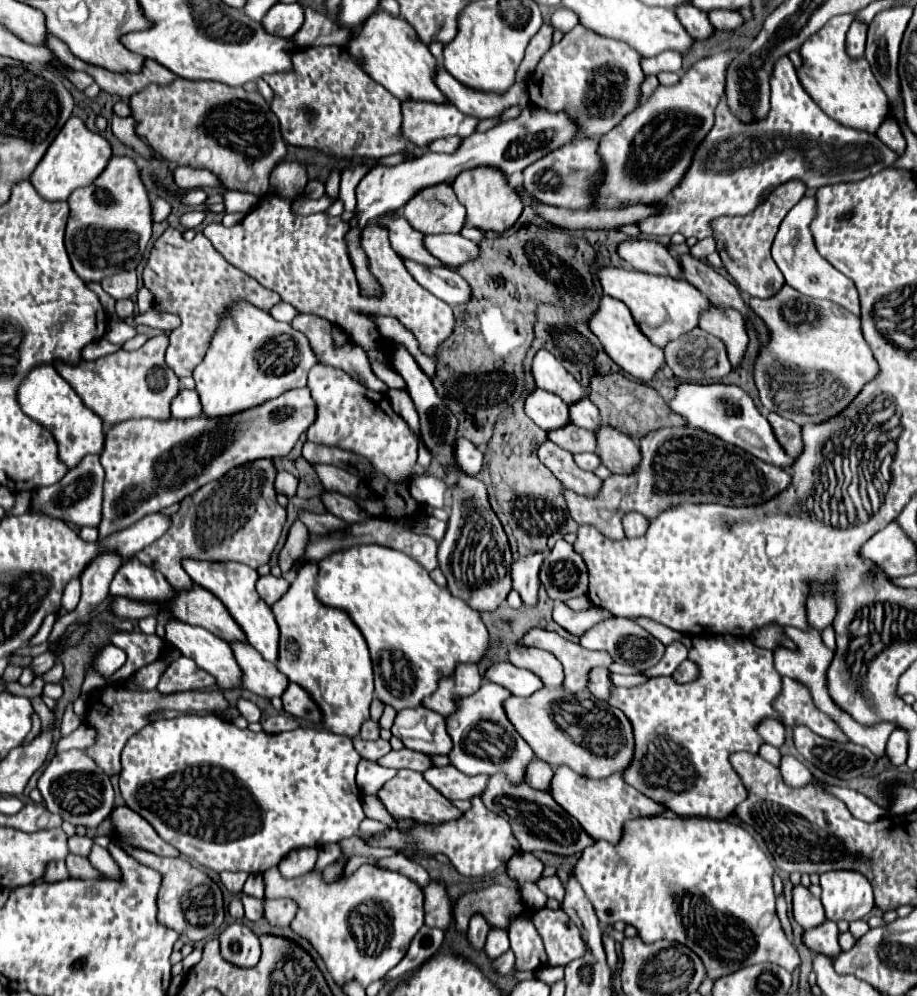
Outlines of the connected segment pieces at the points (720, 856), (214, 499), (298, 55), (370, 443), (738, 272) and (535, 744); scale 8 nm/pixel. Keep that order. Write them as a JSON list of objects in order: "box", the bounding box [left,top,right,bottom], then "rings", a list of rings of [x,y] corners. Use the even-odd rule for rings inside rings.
[{"box":[575,815,799,979],"rings":[[[653,815],[648,817],[637,817],[629,823],[625,823],[625,835],[621,835],[621,843],[607,843],[607,841],[595,841],[593,847],[587,847],[577,865],[575,865],[575,877],[581,883],[583,891],[587,893],[587,897],[591,899],[595,913],[599,917],[601,927],[613,925],[615,921],[623,921],[625,925],[633,925],[637,929],[637,935],[641,937],[643,943],[653,943],[659,939],[671,939],[671,941],[679,941],[683,945],[687,945],[693,953],[697,953],[705,965],[707,977],[709,979],[719,979],[723,975],[729,975],[741,967],[753,965],[753,963],[777,963],[781,967],[785,967],[789,973],[793,973],[799,965],[799,953],[793,947],[793,943],[785,937],[779,917],[775,913],[775,893],[773,893],[773,865],[769,863],[767,855],[761,851],[761,847],[757,845],[757,841],[739,825],[733,825],[729,821],[715,821],[715,819],[703,819],[698,817],[668,817],[666,815]]]},{"box":[135,459,285,589],"rings":[[[257,459],[231,469],[217,481],[217,485],[205,485],[197,493],[185,497],[181,501],[181,509],[173,515],[171,529],[135,557],[161,571],[171,587],[177,589],[193,585],[189,575],[181,569],[181,561],[185,557],[205,561],[239,561],[255,569],[269,563],[285,523],[285,509],[275,501],[275,473],[271,459]]]},{"box":[263,47,405,159],"rings":[[[303,47],[293,53],[293,71],[265,75],[263,81],[273,89],[271,111],[281,123],[283,139],[289,145],[323,151],[337,159],[381,159],[393,153],[405,151],[405,139],[401,139],[401,101],[395,99],[385,87],[375,83],[353,61],[345,47]]]},{"box":[307,363,417,483],"rings":[[[321,363],[309,371],[307,387],[317,403],[317,419],[307,431],[309,441],[357,453],[395,483],[413,479],[413,467],[417,463],[417,435],[409,429],[403,417],[391,409],[385,395],[371,393],[347,373]]]},{"box":[713,181,805,299],"rings":[[[801,181],[783,183],[753,213],[749,213],[745,217],[725,217],[725,219],[721,217],[713,223],[715,239],[725,245],[725,253],[723,253],[723,245],[721,245],[723,265],[729,271],[729,275],[735,279],[735,283],[741,287],[741,291],[745,291],[747,295],[767,299],[783,287],[785,279],[783,279],[779,267],[775,265],[773,257],[769,255],[769,251],[771,251],[771,243],[773,243],[773,237],[777,235],[781,221],[791,211],[791,207],[795,207],[799,203],[799,199],[803,195],[805,195],[805,185]]]},{"box":[503,687,633,779],"rings":[[[543,687],[529,697],[509,697],[503,707],[517,733],[535,751],[535,757],[551,767],[567,765],[575,773],[593,779],[603,779],[617,771],[621,773],[633,757],[633,729],[629,719],[605,701],[593,699],[591,703],[589,695],[583,703],[585,705],[565,689]]]}]

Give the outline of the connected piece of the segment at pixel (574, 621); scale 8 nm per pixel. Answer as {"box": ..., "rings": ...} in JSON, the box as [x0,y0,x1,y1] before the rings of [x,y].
{"box":[553,601,611,637],"rings":[[[555,601],[555,609],[553,609],[553,621],[575,637],[581,637],[587,629],[607,617],[611,617],[609,611],[595,606],[585,611],[573,611],[567,605],[563,605],[561,601]]]}

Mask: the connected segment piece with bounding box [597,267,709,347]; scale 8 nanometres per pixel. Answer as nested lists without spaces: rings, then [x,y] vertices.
[[[601,267],[597,271],[597,277],[603,293],[623,301],[629,307],[635,323],[645,333],[645,337],[657,347],[665,347],[669,341],[697,327],[699,315],[709,307],[709,299],[701,295],[701,291],[697,291],[685,279],[673,279],[663,275],[659,277],[659,275],[649,275],[643,271],[621,269],[621,267]]]

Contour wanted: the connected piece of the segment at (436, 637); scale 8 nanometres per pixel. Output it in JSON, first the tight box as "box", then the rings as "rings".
{"box":[315,545,489,711],"rings":[[[355,545],[351,549],[331,553],[317,565],[319,575],[315,583],[315,597],[327,607],[345,611],[357,629],[361,629],[371,651],[375,695],[385,705],[393,705],[397,711],[419,707],[421,701],[437,689],[439,679],[449,677],[455,671],[457,663],[477,663],[483,657],[489,645],[489,633],[479,613],[465,601],[453,597],[447,587],[439,587],[409,555],[383,545]]]}

